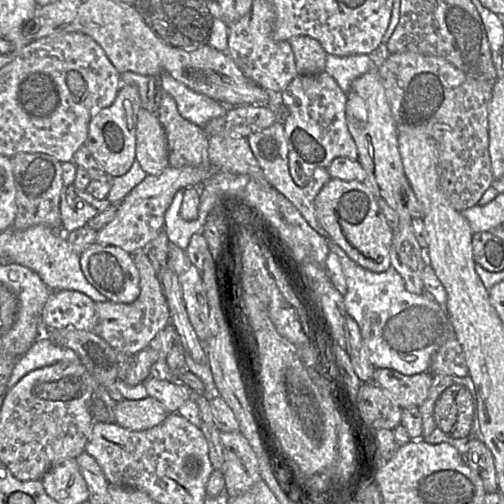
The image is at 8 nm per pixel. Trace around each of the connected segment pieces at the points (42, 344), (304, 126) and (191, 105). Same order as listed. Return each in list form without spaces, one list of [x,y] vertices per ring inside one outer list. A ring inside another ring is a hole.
[[[46,336],[39,337],[18,359],[8,381],[8,390],[29,372],[61,361],[81,362],[78,354],[73,350],[55,345]]]
[[[326,71],[318,74],[297,74],[278,96],[288,109],[283,124],[288,143],[288,164],[293,181],[306,186],[316,168],[328,168],[337,157],[358,160],[358,150],[346,122],[345,94]]]
[[[162,73],[159,82],[163,90],[174,98],[180,115],[201,127],[211,119],[224,115],[229,109],[215,99],[193,91],[169,73]]]

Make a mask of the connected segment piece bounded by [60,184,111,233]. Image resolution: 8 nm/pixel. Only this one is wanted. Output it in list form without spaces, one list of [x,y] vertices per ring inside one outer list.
[[[74,184],[64,185],[60,197],[62,231],[71,232],[85,226],[90,219],[109,208],[107,199],[96,199]]]

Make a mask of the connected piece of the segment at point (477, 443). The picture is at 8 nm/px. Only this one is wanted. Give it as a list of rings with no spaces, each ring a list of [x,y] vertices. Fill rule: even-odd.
[[[480,438],[469,440],[462,456],[466,464],[482,480],[486,493],[498,491],[493,455]]]

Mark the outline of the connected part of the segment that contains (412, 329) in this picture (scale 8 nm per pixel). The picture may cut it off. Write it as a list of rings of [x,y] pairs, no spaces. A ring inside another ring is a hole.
[[[328,238],[331,252],[340,259],[347,283],[347,292],[344,295],[344,305],[347,315],[358,324],[362,339],[367,348],[367,355],[375,368],[389,368],[401,374],[412,376],[429,371],[432,358],[436,351],[449,339],[455,337],[454,329],[446,311],[446,304],[440,305],[432,296],[424,292],[414,294],[405,288],[401,275],[390,266],[385,272],[369,271],[353,260],[334,242]]]

